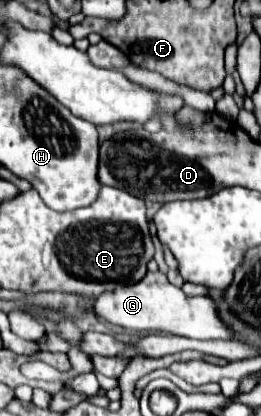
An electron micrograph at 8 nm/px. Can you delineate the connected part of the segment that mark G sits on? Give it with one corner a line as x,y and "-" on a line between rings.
146,273
146,277
134,285
120,285
110,293
102,293
92,303
92,313
112,325
128,331
170,333
192,339
228,339
232,333
218,319
216,305
208,297
186,297
180,287
174,287
164,273

